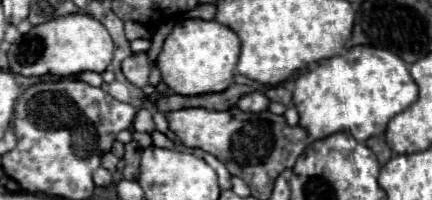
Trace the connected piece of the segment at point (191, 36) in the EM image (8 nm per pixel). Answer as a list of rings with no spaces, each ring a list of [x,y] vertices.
[[[186,19],[172,29],[166,37],[162,51],[158,55],[158,67],[162,81],[178,95],[202,95],[218,93],[232,85],[234,67],[240,57],[240,39],[238,35],[218,21],[204,19]]]

